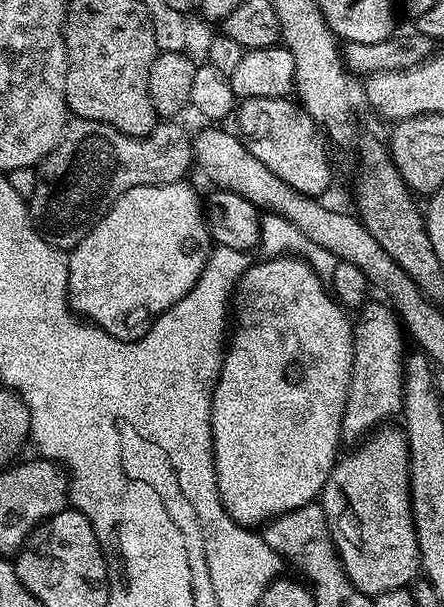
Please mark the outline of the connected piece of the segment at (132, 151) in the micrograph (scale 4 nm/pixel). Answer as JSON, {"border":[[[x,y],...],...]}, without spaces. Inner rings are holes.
{"border":[[[71,119],[60,142],[42,159],[36,168],[36,190],[28,198],[30,219],[34,227],[53,248],[75,248],[109,208],[128,190],[136,186],[176,184],[194,164],[191,133],[186,133],[178,122],[158,122],[146,136],[129,136],[107,124],[91,120]]]}

